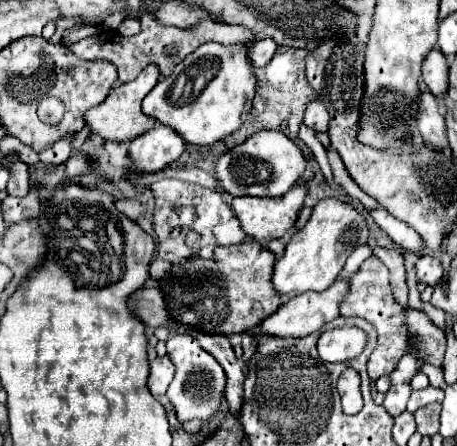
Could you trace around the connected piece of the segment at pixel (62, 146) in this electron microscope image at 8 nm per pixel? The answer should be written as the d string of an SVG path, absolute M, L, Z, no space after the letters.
M67 135L65 139L59 139L47 151L39 153L41 163L47 163L47 165L63 165L69 159L69 155L71 155L71 141L73 141L73 135Z

